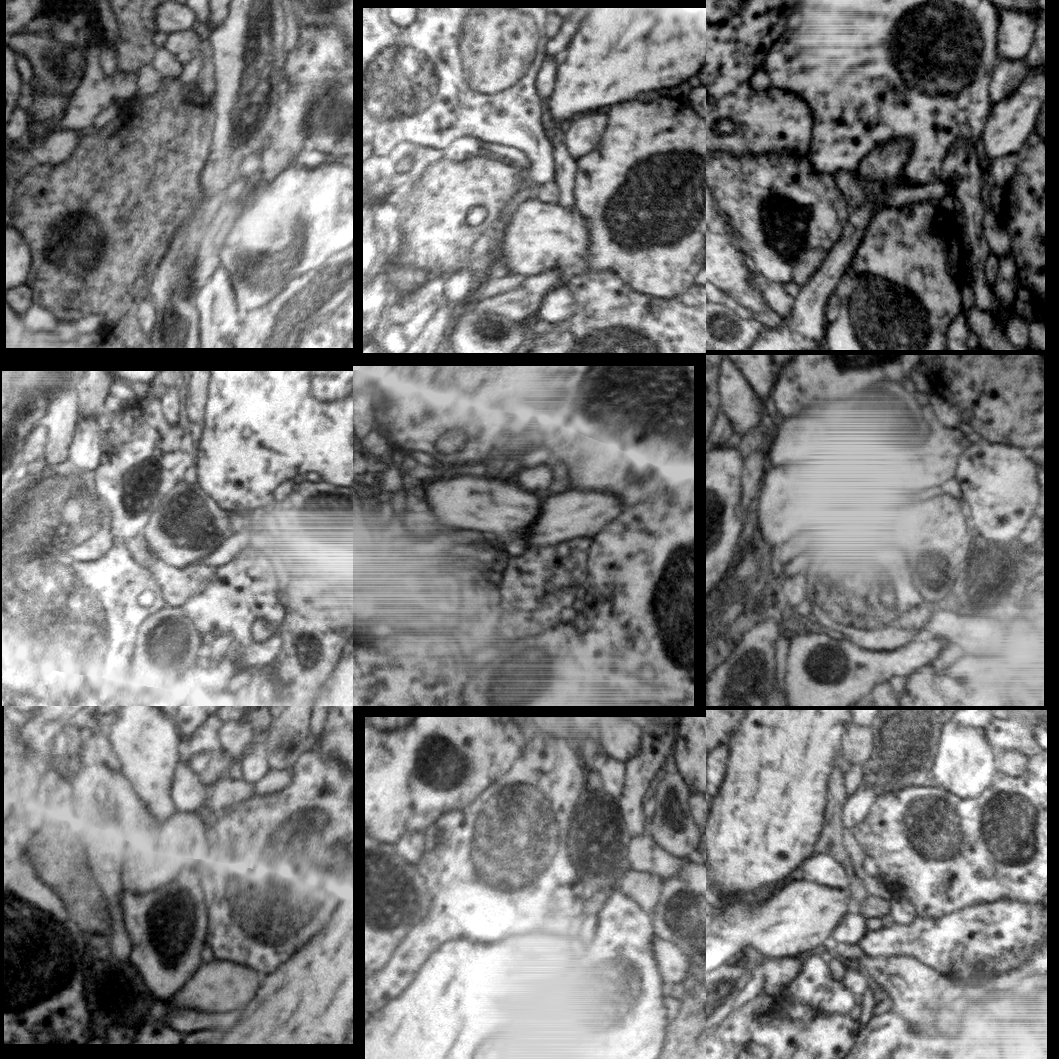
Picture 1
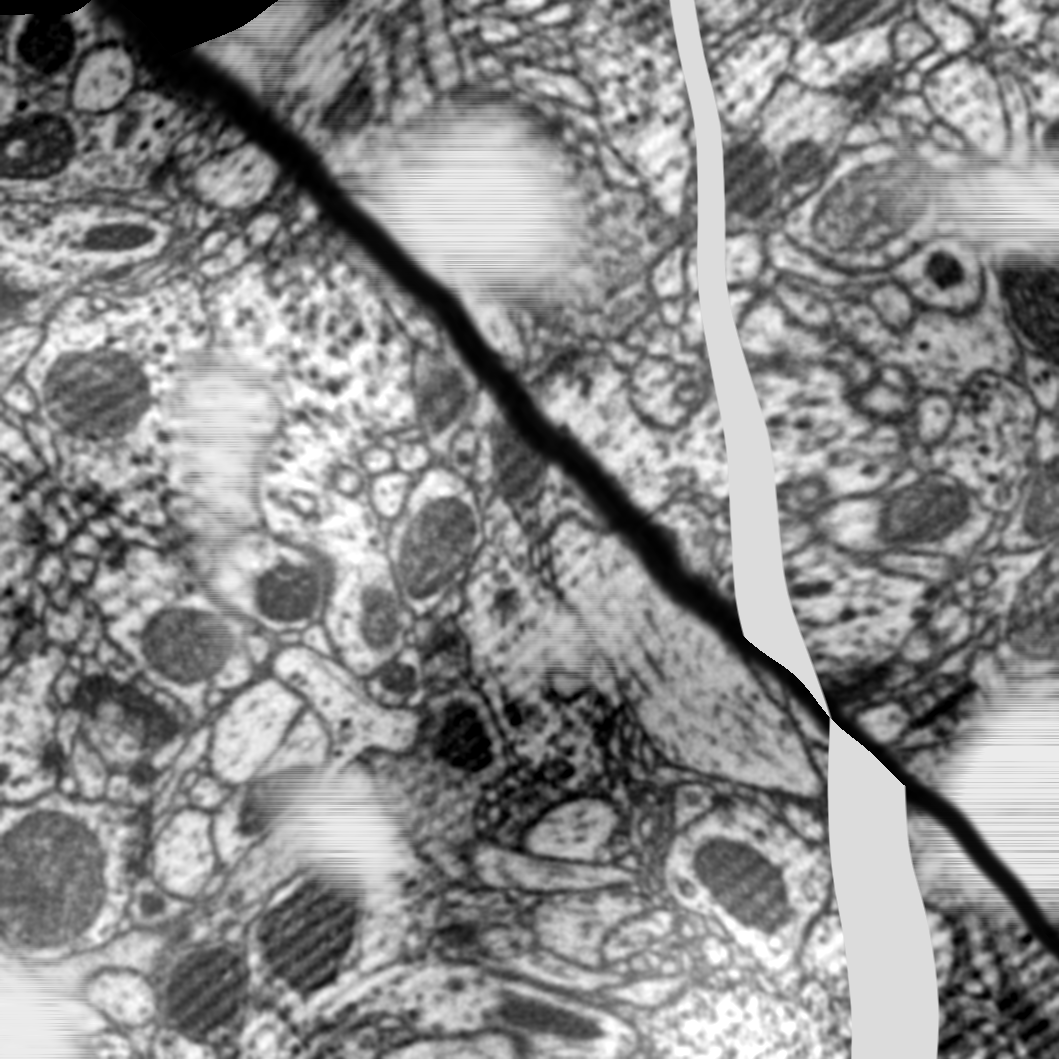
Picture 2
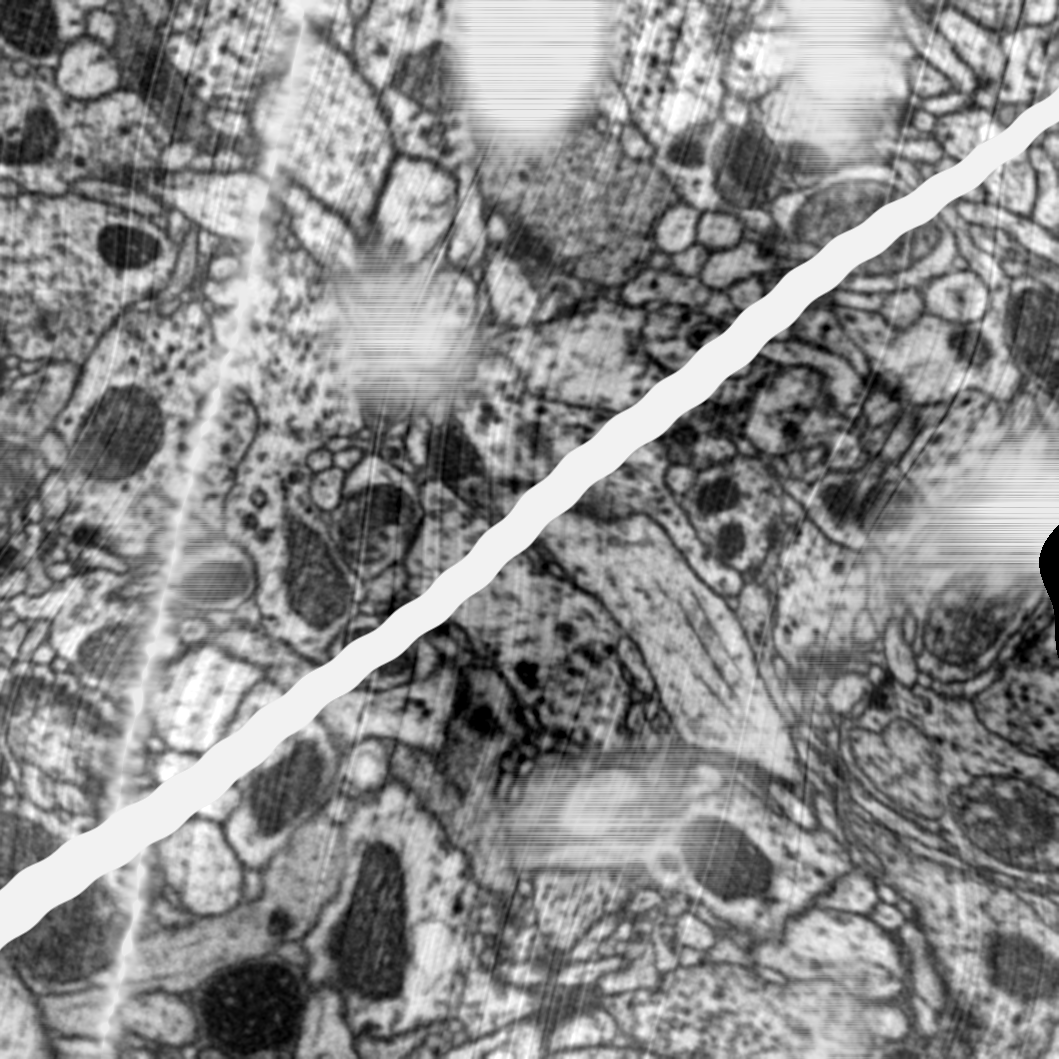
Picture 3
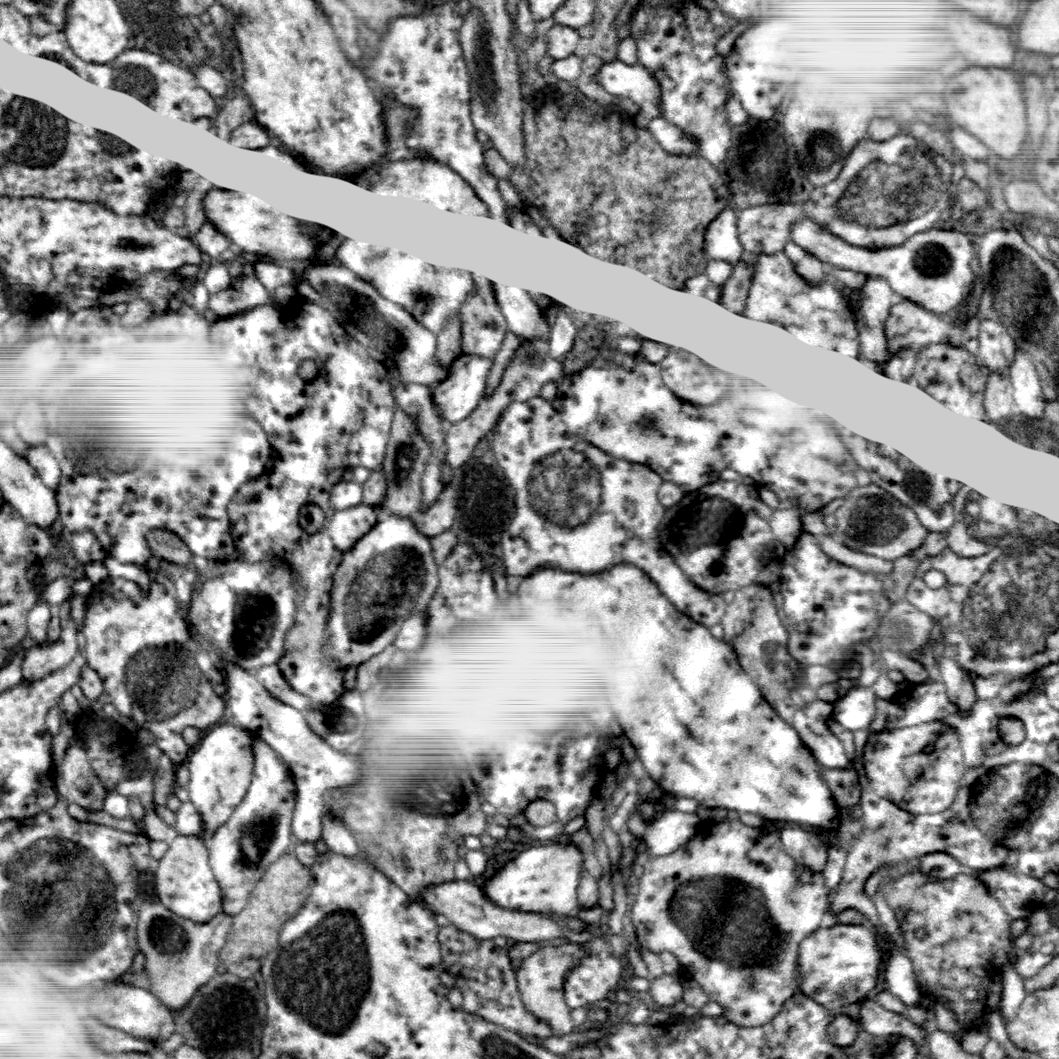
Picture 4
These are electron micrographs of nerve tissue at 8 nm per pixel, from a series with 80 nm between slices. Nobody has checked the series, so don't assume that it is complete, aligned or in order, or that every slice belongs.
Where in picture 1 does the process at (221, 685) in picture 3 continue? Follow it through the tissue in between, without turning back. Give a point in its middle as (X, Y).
(144, 746)

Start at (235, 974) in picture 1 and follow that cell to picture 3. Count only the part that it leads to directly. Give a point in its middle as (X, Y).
(157, 1016)

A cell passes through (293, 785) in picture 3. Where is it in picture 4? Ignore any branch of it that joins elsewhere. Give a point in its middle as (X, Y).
(260, 832)

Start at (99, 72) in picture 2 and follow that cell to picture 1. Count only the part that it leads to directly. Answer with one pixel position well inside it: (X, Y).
(965, 763)

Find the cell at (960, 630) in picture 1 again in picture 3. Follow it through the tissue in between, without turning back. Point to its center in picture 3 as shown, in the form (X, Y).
(718, 231)

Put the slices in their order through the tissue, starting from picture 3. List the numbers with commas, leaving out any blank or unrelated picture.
3, 2, 4, 1

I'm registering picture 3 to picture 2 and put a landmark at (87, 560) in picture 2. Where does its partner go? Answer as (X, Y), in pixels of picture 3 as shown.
(46, 586)

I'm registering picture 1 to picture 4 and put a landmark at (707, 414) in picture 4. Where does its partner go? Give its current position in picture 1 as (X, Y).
(379, 748)

